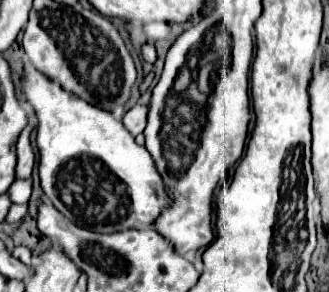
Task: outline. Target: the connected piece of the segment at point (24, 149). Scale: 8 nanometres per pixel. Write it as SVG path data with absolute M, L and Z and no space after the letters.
M28 126L18 138L16 178L30 178L32 168L34 168L34 152L32 152L32 146L30 146L30 132L32 132L32 128Z

